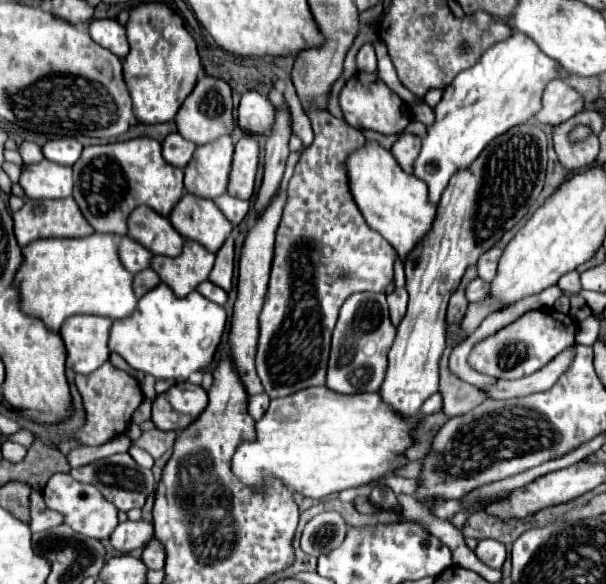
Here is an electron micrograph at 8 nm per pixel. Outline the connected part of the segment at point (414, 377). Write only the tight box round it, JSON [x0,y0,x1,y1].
[381,124,547,416]

